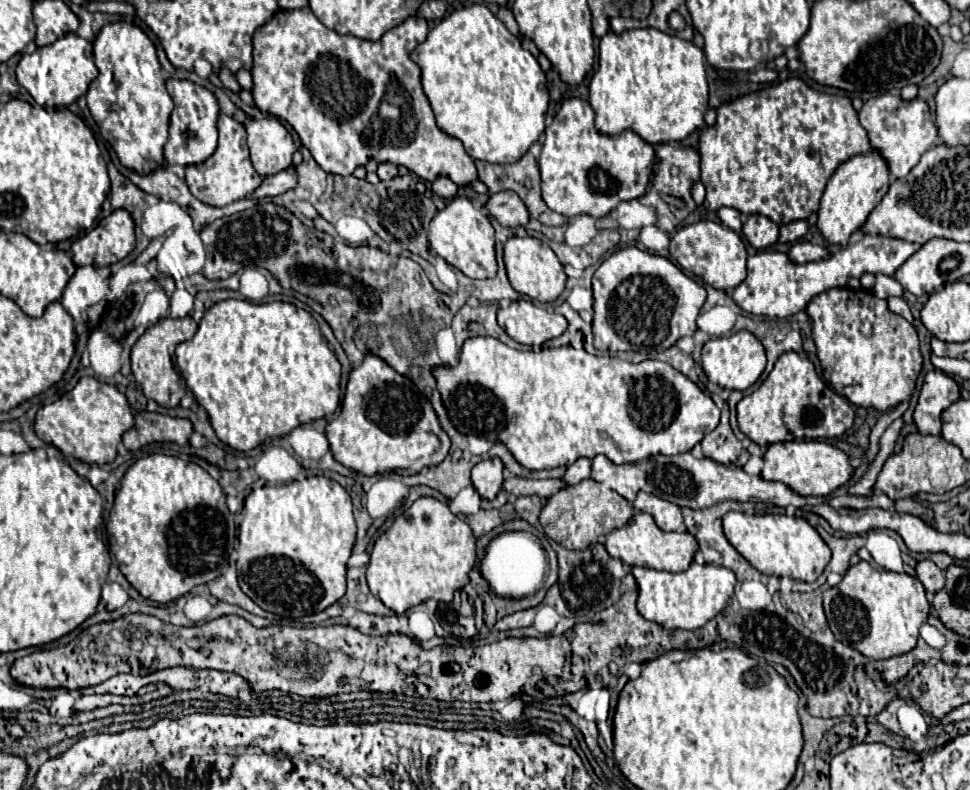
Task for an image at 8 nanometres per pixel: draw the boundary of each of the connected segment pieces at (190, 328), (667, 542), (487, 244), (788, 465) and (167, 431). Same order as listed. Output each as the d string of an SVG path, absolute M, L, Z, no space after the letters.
M186 316L186 318L162 318L152 328L144 332L144 336L134 344L132 348L132 374L136 382L142 386L142 392L146 398L152 398L164 408L174 408L180 404L180 376L174 370L172 354L178 344L190 340L198 330L198 324Z
M638 512L632 516L632 520L610 532L606 536L606 542L604 542L608 554L616 560L622 560L630 566L644 566L644 568L654 568L654 570L668 570L668 572L684 572L688 570L690 562L694 560L694 552L698 550L698 544L696 544L696 538L684 530L678 530L678 532L664 532L660 530L652 516L646 514L646 512Z
M464 196L450 200L446 208L440 210L436 218L432 218L428 230L428 246L436 256L444 258L450 266L458 268L468 278L484 280L496 276L498 266L494 256L494 228L490 224L490 218L484 212L476 210L474 204Z
M810 440L810 442L778 442L772 444L764 454L764 480L776 480L790 486L794 492L802 496L828 496L836 488L844 486L854 476L854 466L850 464L850 456L826 442Z
M140 412L136 424L122 438L128 450L138 450L152 442L176 442L188 444L194 428L186 418L172 418L158 412Z

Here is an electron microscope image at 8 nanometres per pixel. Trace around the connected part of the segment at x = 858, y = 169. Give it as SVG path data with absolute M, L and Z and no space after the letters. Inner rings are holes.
M876 150L854 156L848 162L844 162L828 180L828 186L820 202L818 230L822 232L824 240L834 246L846 246L850 242L850 236L864 226L868 214L880 204L880 200L888 192L888 186L890 186L890 174L884 158Z

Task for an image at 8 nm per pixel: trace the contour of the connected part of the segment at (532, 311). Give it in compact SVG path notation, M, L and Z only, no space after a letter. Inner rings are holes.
M516 300L498 310L498 324L506 334L526 346L542 346L546 340L558 338L566 332L568 320L556 312L546 312L528 300Z

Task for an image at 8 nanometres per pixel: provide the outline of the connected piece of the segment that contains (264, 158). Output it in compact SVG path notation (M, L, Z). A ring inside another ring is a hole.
M268 116L262 120L248 120L246 132L252 166L260 176L272 176L292 168L296 144L278 118Z

